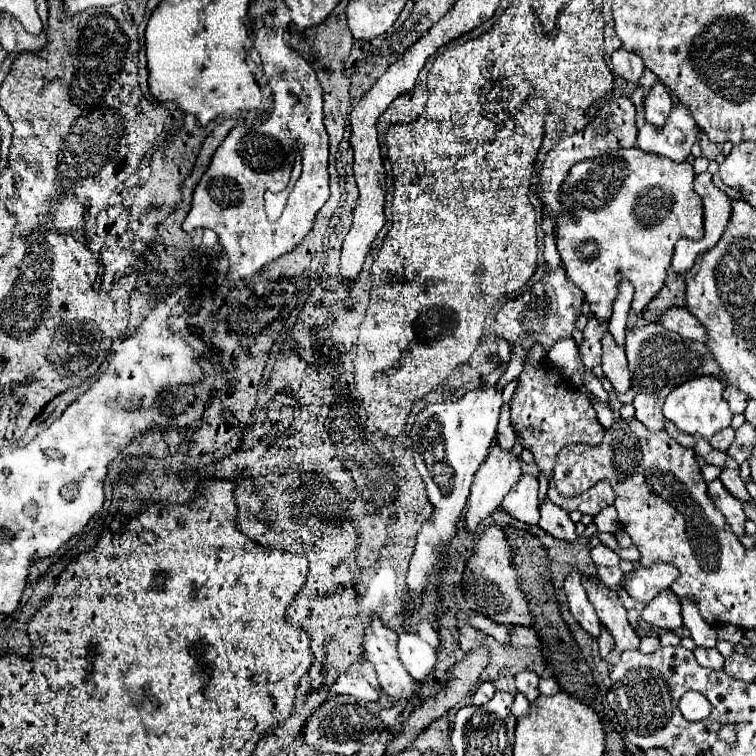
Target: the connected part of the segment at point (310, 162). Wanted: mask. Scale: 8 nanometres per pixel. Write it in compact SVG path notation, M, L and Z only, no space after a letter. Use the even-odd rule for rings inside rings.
M321 127L321 139L323 139L323 159L317 157L317 133L315 133L315 129L301 131L297 145L305 143L303 147L299 147L299 153L303 159L303 173L297 179L295 187L291 189L289 201L287 201L283 215L279 217L277 223L267 221L263 205L241 205L245 201L237 199L237 197L241 197L241 189L237 189L237 181L229 183L229 181L225 181L223 171L221 171L221 175L219 175L219 171L215 175L215 171L209 171L209 167L207 167L205 175L201 177L201 181L193 193L193 207L187 215L187 219L183 221L183 231L193 231L195 227L213 229L219 235L219 241L229 257L231 273L235 275L235 279L241 279L241 281L245 277L257 273L263 265L293 251L293 247L297 247L303 241L303 237L311 231L317 211L329 199L329 171L327 171L329 151L327 151L325 127Z

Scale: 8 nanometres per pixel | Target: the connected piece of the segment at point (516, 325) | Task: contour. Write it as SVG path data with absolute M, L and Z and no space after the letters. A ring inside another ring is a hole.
M559 265L555 271L545 271L545 277L537 281L527 293L519 295L517 299L507 301L495 315L495 333L509 343L521 343L525 351L535 343L543 343L545 349L549 349L555 341L571 337L575 329L575 319L581 313L583 293L573 285L563 269Z

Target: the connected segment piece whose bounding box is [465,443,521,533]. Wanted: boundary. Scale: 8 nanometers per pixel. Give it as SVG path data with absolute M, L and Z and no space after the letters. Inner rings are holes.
M493 443L489 447L489 455L485 459L485 463L481 463L481 469L477 471L477 477L471 485L471 495L467 501L467 511L465 511L465 521L467 521L467 531L475 531L477 523L483 521L485 517L489 517L493 513L493 509L497 509L503 501L503 497L509 493L509 489L519 481L521 477L521 459L511 451L511 449L503 449L501 445Z

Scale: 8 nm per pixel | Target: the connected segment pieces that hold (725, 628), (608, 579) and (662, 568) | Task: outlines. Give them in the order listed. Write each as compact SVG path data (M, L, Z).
M721 625L719 631L717 631L717 637L737 645L741 641L741 637L743 637L743 631L739 627L735 627L735 625Z
M597 567L597 577L607 587L617 587L621 583L621 579L623 579L623 573L621 573L619 567Z
M657 563L653 567L637 565L631 571L629 579L625 577L623 589L637 603L647 605L657 593L661 593L663 589L669 589L673 585L673 581L677 579L677 573L679 573L679 569L675 565L669 565L669 563Z

